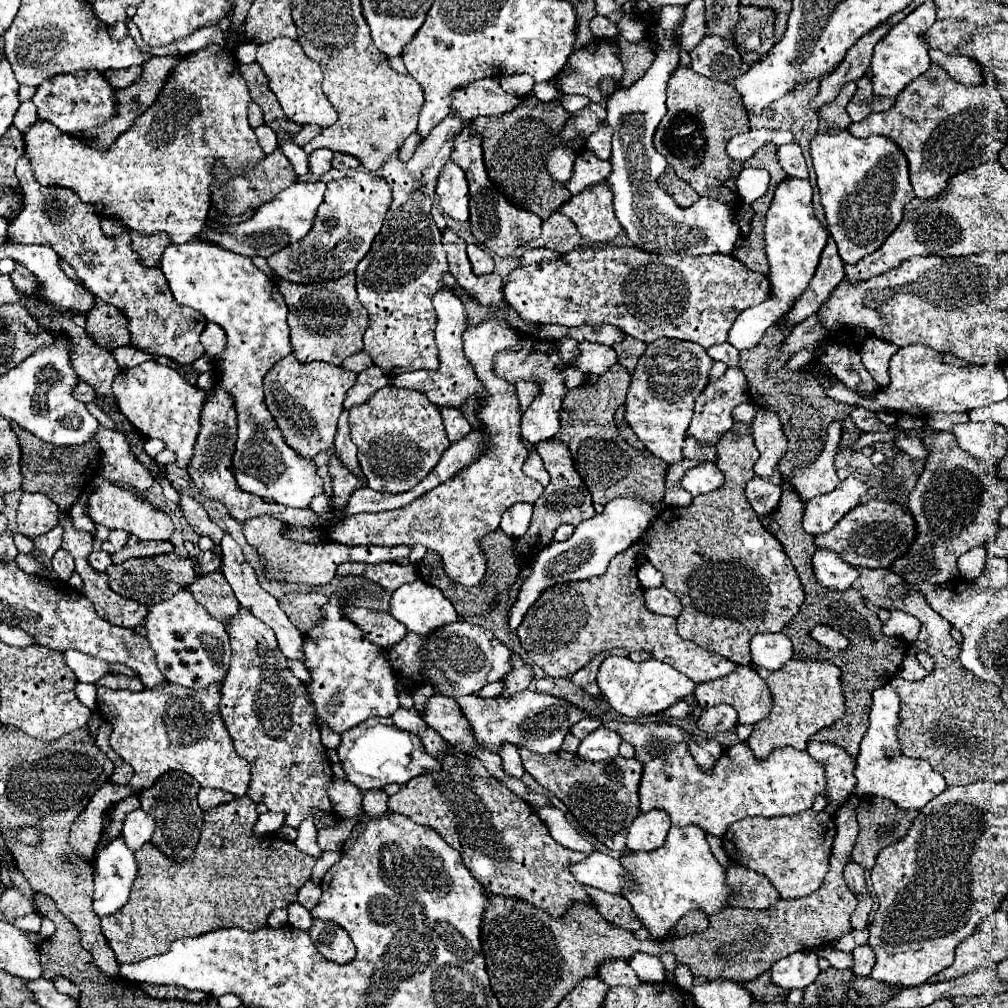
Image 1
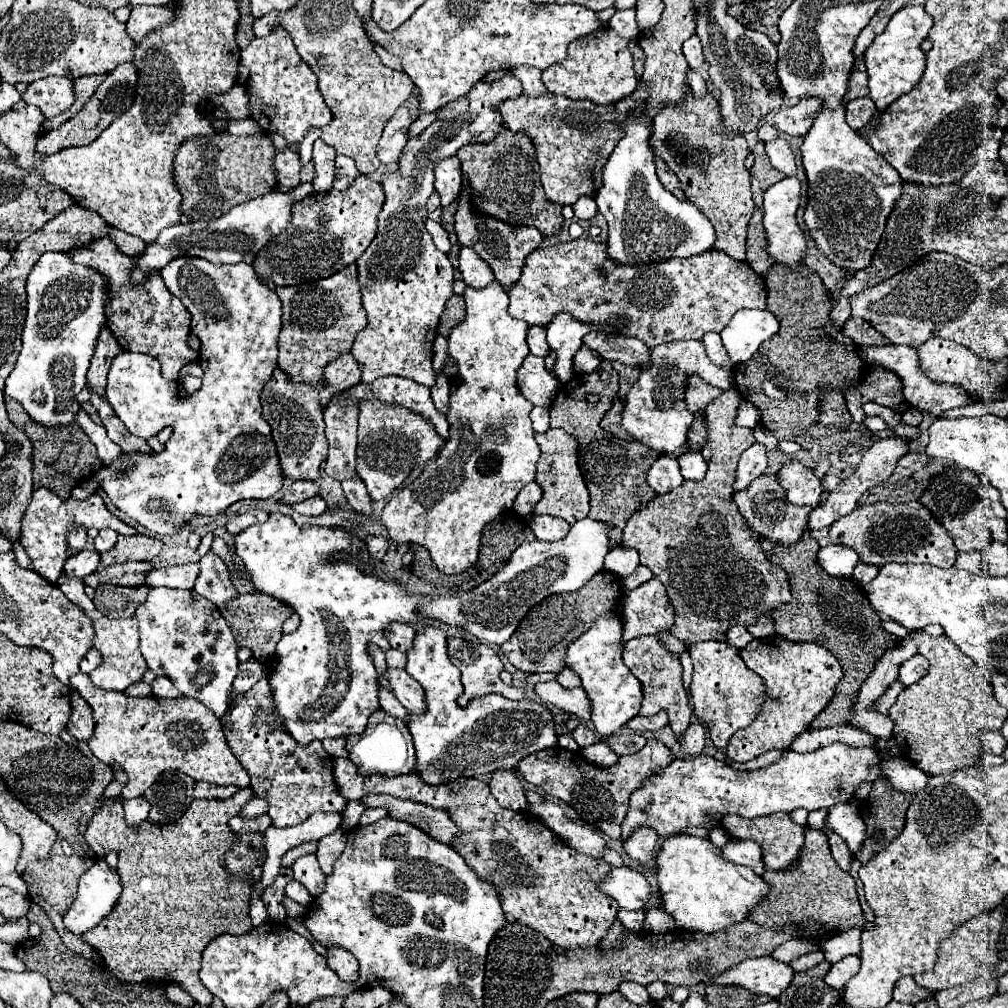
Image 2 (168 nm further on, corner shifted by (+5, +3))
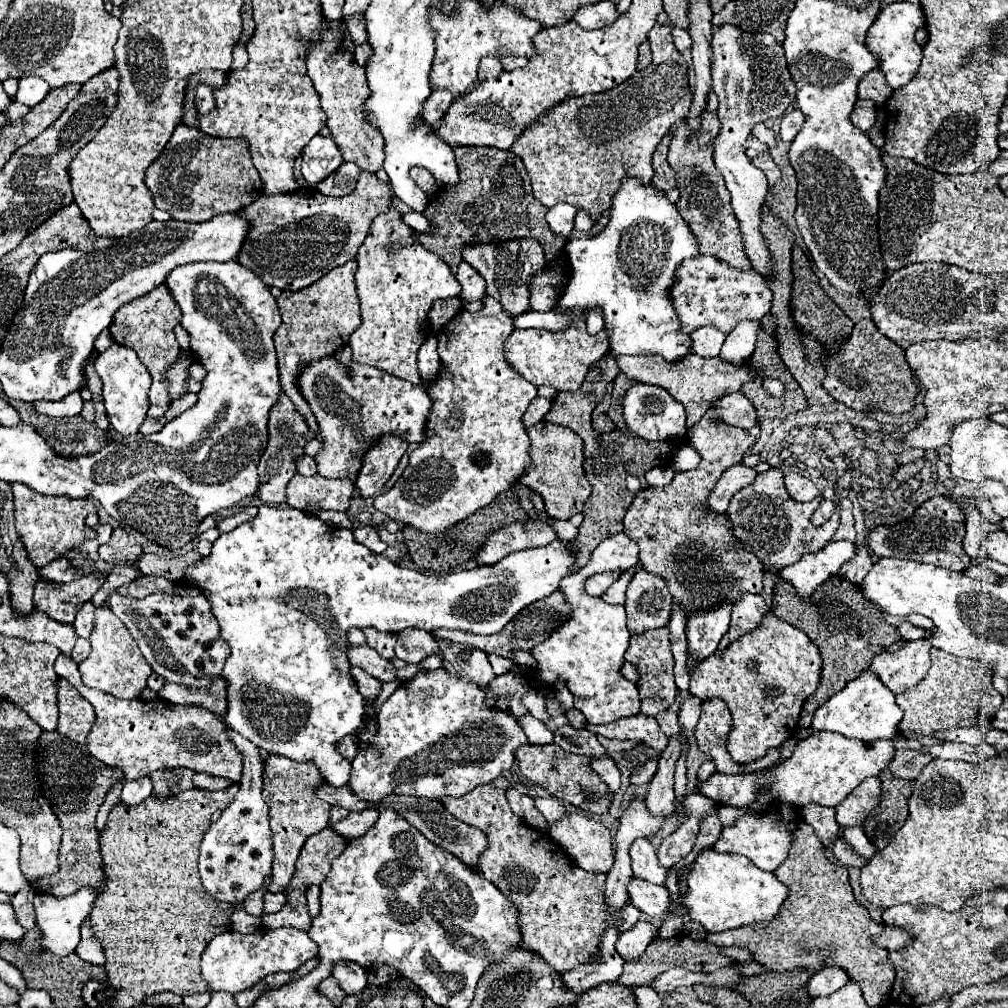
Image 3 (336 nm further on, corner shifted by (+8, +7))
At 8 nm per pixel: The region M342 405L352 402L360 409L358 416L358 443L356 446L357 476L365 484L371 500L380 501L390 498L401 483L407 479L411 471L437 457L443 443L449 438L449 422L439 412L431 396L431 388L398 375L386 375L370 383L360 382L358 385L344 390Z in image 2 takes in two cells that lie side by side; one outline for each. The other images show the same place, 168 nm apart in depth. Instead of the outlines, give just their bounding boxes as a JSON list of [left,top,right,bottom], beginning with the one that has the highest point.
[[339,375,449,442],[356,401,443,500]]

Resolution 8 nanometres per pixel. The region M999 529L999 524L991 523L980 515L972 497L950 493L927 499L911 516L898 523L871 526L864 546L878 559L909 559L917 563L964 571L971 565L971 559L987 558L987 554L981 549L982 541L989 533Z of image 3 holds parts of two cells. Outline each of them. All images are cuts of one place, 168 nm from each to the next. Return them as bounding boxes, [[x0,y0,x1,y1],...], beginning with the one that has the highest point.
[[947,495,1000,559],[864,496,971,571]]

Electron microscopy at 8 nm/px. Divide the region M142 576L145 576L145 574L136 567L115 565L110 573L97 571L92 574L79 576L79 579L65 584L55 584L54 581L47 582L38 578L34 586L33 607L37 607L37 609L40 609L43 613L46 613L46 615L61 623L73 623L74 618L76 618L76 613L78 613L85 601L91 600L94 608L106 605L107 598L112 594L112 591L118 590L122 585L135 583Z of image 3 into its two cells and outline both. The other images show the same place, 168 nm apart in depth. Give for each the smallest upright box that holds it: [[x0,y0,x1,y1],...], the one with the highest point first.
[[91,565,145,608],[33,571,107,623]]

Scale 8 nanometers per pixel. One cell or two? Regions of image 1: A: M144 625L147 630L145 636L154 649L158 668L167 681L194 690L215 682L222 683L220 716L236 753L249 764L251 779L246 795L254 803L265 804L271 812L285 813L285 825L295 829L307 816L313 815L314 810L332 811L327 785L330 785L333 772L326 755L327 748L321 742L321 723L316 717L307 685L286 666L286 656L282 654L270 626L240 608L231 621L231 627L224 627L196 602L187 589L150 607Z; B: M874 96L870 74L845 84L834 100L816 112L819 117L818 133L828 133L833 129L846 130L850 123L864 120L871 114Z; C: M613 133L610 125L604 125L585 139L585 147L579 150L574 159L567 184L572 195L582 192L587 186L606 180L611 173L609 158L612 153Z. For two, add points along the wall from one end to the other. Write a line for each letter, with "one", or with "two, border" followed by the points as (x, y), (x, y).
A: two, border (227, 627), (226, 632), (231, 652), (229, 665), (222, 683)
B: two, border (855, 81), (855, 91), (845, 108), (852, 121)
C: two, border (584, 148), (590, 149), (602, 159), (608, 160)

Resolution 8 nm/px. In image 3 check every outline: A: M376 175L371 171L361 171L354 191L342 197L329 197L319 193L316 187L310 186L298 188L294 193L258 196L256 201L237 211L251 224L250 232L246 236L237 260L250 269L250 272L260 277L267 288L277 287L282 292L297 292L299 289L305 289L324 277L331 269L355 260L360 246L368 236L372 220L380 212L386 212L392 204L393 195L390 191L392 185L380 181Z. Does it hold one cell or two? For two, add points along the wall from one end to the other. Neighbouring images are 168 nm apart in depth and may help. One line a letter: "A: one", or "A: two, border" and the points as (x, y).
A: one

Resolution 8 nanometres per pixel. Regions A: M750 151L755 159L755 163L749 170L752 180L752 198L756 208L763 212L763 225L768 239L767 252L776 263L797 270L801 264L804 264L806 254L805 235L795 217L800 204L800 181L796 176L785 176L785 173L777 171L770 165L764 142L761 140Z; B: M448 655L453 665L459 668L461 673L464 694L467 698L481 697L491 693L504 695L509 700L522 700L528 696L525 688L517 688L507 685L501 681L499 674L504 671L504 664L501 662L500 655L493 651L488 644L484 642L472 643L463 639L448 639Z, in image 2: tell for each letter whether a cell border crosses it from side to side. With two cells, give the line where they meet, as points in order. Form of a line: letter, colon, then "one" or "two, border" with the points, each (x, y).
A: two, border (785, 177), (773, 183), (764, 192), (762, 195), (762, 209)
B: one

